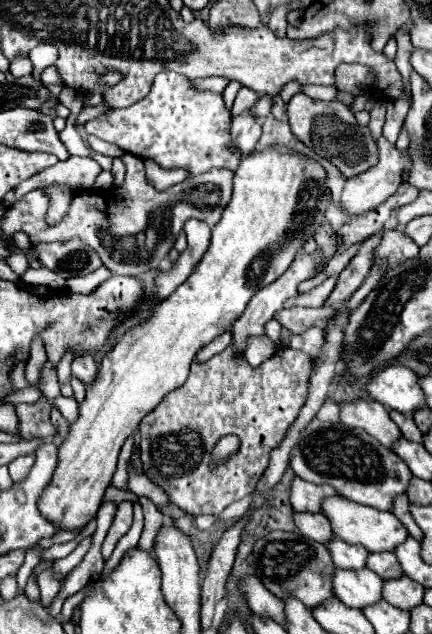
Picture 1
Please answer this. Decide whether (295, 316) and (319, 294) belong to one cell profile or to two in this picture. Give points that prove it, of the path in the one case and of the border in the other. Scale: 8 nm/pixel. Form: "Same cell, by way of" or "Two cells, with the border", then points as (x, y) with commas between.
Two cells, with the border (285, 308), (290, 308), (293, 306), (318, 308), (323, 306)

